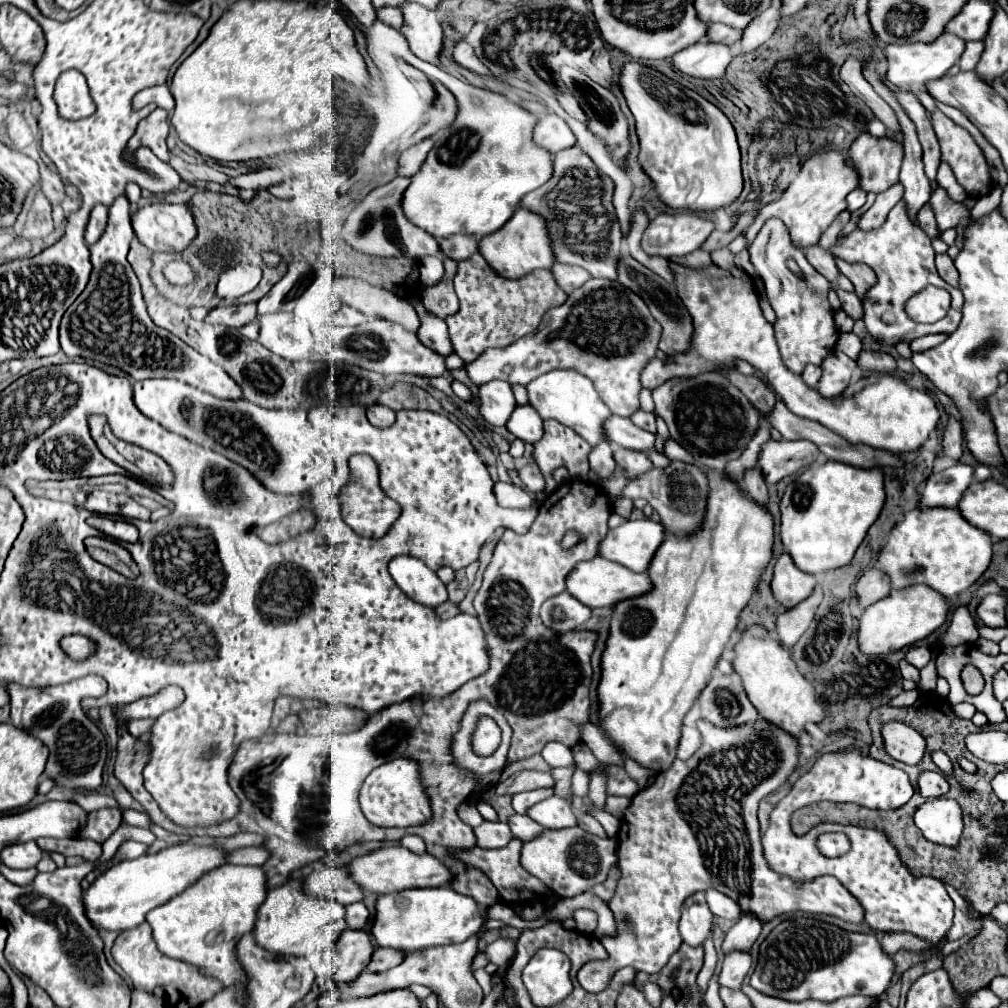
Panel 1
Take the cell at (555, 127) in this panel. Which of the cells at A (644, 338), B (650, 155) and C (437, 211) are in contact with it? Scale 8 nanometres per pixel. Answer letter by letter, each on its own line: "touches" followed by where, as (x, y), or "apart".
A: apart
B: apart
C: touches (536, 143)

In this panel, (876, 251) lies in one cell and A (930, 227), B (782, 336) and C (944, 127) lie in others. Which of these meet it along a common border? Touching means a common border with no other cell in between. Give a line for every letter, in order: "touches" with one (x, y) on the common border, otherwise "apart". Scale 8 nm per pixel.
A: touches (925, 232)
B: apart
C: apart

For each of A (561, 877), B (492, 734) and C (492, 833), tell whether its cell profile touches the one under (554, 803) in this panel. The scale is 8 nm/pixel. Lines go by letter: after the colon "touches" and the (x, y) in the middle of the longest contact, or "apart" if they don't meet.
A: touches (561, 828)
B: apart
C: apart

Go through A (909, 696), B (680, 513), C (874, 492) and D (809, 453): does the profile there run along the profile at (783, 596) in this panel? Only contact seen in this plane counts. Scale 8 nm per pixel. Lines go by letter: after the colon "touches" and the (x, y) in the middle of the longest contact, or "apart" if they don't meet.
A: apart
B: apart
C: touches (797, 566)
D: apart

